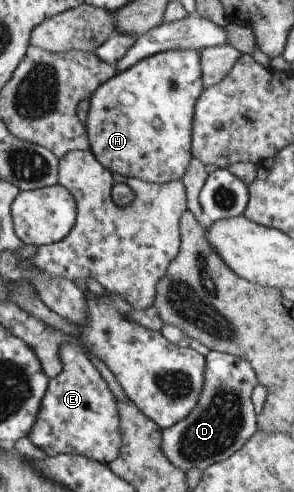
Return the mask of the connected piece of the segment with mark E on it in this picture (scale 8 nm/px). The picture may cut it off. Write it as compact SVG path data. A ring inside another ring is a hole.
M61 345L60 359L62 371L48 382L40 413L27 437L48 456L61 453L85 455L108 465L118 457L122 445L118 402L103 376L79 346Z

